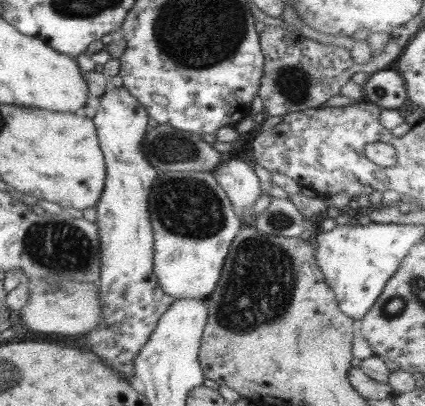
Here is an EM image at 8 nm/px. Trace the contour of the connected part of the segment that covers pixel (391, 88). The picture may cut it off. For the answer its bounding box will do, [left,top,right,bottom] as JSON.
[362,69,407,110]

